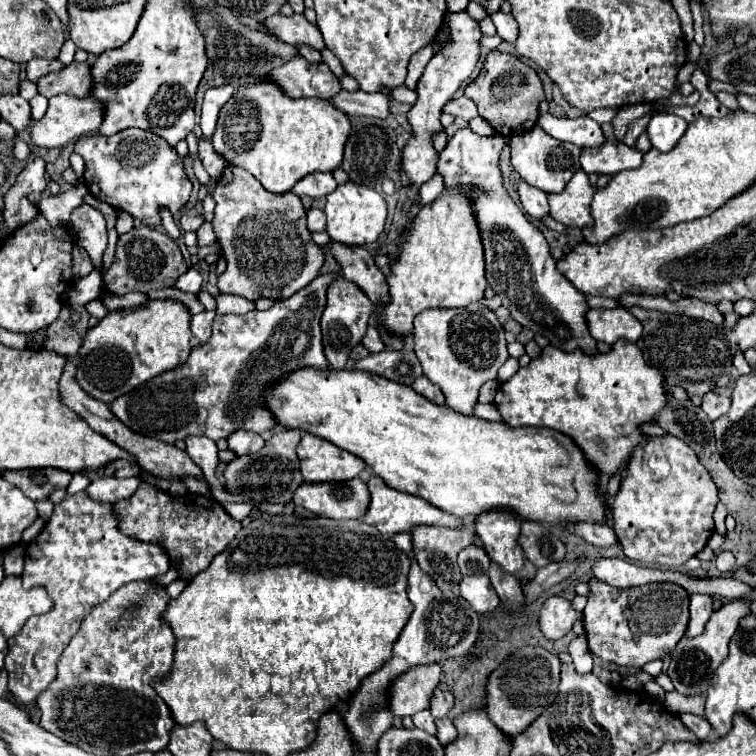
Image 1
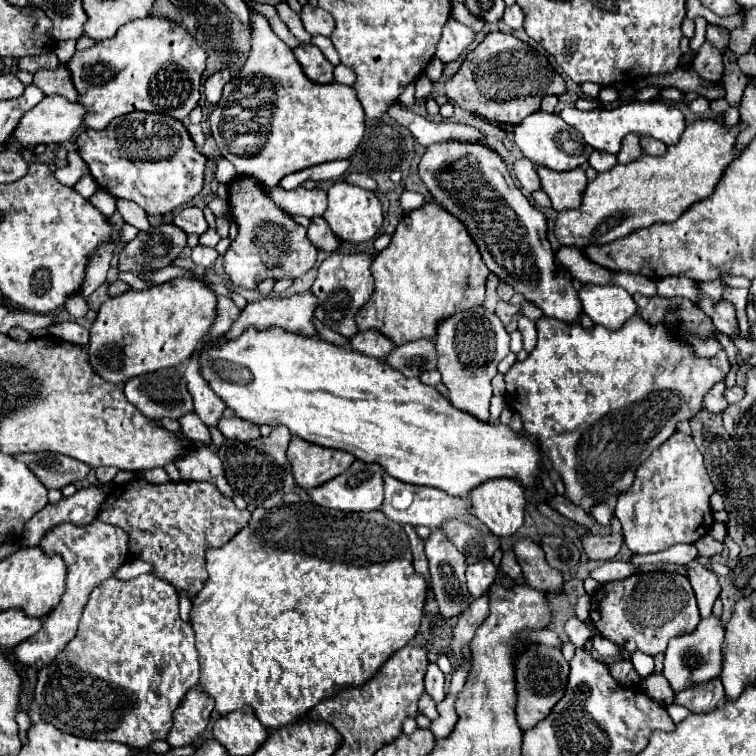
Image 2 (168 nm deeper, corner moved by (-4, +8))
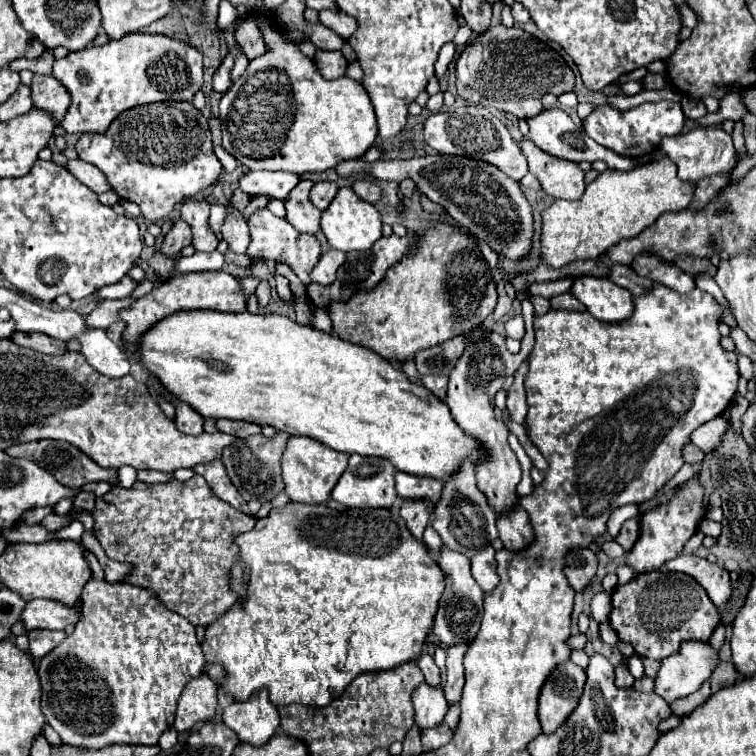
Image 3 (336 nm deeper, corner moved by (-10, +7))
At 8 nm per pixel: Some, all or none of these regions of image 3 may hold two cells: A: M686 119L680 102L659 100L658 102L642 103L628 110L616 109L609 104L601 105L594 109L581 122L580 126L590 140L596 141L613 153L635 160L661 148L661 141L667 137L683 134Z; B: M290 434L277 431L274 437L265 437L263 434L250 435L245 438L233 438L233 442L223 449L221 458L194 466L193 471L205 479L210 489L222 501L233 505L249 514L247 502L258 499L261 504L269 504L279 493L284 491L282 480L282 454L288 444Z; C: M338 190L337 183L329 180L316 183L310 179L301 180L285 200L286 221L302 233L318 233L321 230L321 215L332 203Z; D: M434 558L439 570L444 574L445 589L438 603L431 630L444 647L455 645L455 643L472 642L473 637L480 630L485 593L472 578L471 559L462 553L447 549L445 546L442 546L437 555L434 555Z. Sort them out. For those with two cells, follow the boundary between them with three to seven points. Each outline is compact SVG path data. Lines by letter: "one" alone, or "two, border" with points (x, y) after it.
A: one
B: two, border (221, 458), (220, 460), (227, 472), (227, 476), (246, 502)
C: two, border (315, 183), (309, 190), (308, 198), (322, 212)
D: one

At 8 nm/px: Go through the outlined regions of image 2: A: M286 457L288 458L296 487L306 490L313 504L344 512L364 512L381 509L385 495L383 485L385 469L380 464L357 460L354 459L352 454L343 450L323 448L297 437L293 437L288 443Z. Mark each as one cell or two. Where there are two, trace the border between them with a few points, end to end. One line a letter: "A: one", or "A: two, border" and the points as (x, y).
A: two, border (354, 459), (341, 473), (307, 491)

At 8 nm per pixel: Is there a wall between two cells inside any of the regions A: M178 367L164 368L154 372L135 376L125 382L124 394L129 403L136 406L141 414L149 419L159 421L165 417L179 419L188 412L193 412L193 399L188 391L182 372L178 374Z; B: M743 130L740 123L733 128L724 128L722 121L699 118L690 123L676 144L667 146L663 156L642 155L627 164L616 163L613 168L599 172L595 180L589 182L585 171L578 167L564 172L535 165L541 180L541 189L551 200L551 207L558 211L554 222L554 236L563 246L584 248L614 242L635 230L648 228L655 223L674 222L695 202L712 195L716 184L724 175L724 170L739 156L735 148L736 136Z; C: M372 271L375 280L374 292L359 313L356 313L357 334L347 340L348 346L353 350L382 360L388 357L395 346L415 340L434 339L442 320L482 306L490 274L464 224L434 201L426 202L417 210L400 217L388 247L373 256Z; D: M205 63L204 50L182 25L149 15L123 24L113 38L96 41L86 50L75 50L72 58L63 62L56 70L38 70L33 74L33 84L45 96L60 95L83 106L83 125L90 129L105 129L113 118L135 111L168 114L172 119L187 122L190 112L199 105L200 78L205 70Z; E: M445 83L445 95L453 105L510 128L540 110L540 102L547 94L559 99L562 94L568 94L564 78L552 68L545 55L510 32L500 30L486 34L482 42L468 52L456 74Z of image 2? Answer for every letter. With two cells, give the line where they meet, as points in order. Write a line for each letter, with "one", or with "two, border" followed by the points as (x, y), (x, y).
A: one
B: two, border (589, 182), (583, 189), (581, 202), (578, 207), (558, 211)
C: two, border (358, 332), (375, 329), (385, 335), (395, 345)
D: two, border (61, 64), (69, 73), (77, 93), (77, 102)
E: one

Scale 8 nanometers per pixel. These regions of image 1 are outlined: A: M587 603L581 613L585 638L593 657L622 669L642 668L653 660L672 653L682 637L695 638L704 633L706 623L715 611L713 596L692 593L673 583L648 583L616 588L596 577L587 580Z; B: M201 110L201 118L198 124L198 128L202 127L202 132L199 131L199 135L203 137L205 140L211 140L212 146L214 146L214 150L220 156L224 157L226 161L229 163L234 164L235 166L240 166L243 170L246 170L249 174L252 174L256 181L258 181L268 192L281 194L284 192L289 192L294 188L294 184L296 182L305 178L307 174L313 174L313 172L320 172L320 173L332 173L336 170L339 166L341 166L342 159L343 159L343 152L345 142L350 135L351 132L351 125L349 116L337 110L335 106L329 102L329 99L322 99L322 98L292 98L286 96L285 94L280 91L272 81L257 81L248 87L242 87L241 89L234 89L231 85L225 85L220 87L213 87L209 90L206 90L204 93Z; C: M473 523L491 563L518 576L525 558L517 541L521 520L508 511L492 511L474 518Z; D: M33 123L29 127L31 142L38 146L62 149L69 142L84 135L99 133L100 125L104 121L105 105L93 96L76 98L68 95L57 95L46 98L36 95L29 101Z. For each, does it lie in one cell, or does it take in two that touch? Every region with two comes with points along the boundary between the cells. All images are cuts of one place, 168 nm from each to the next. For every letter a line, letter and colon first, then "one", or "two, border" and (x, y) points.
A: two, border (689, 595), (688, 621), (684, 636)
B: two, border (236, 90), (219, 109), (215, 131), (211, 139)
C: one
D: two, border (49, 99), (43, 115), (33, 121)

